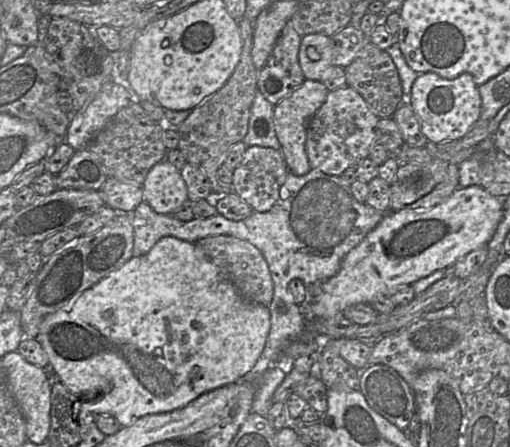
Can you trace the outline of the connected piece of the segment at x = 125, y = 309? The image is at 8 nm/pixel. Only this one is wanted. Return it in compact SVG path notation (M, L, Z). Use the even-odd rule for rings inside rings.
M165 236L158 240L146 254L132 257L120 268L110 272L106 277L86 289L69 307L46 315L35 339L41 344L48 356L50 370L72 394L87 404L87 410L94 415L111 415L122 427L126 427L145 415L166 413L182 408L205 392L241 379L260 358L270 327L269 308L244 299L222 270L195 243ZM106 311L114 313L113 320L103 316Z

